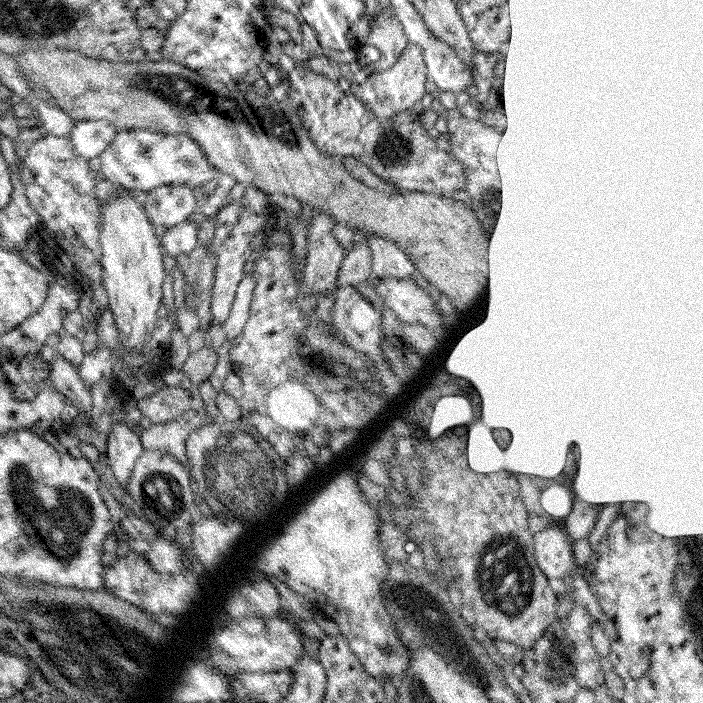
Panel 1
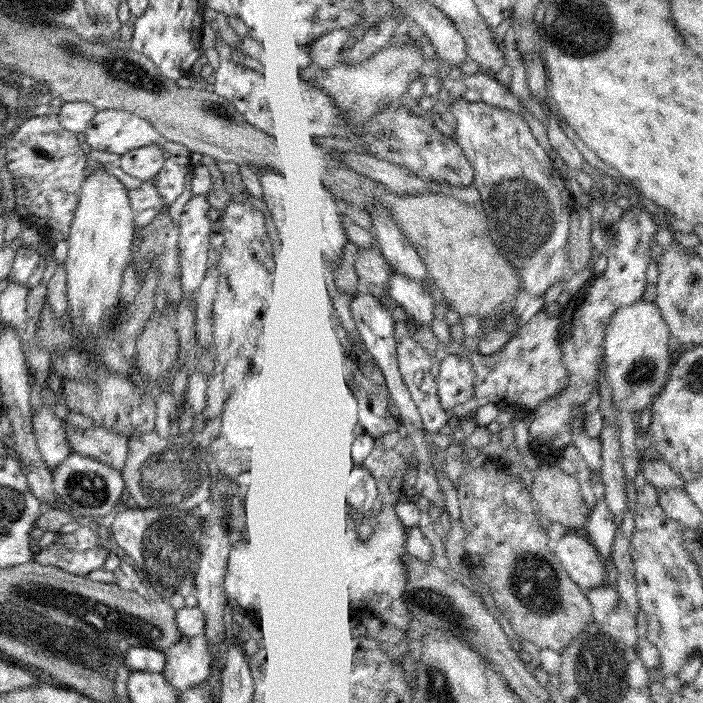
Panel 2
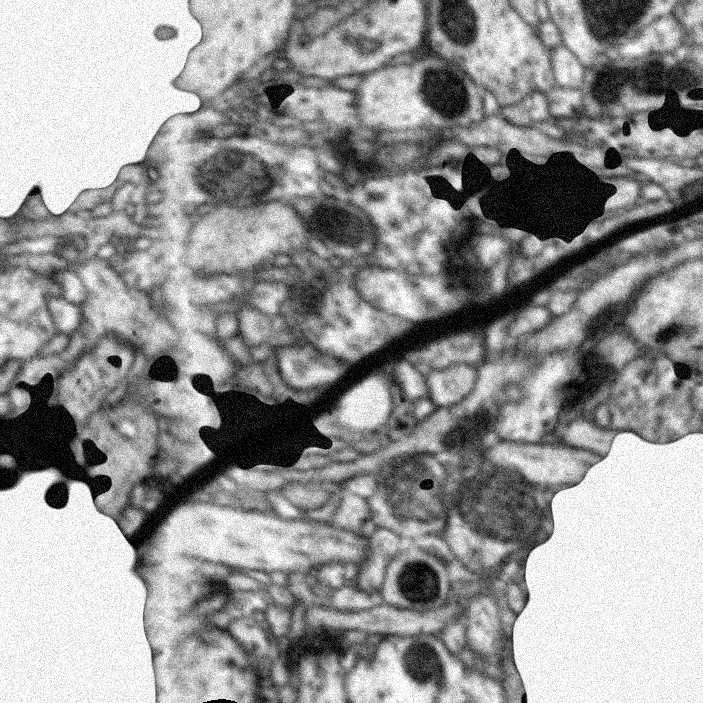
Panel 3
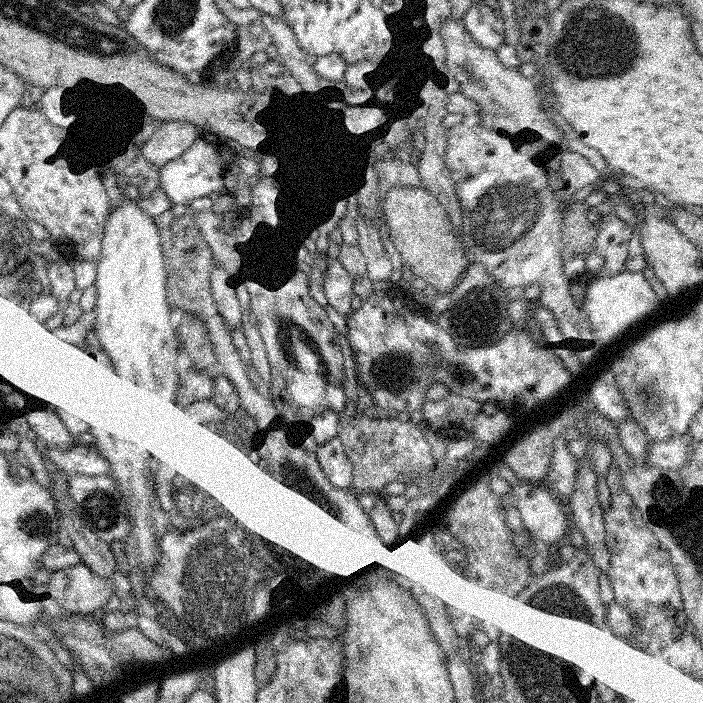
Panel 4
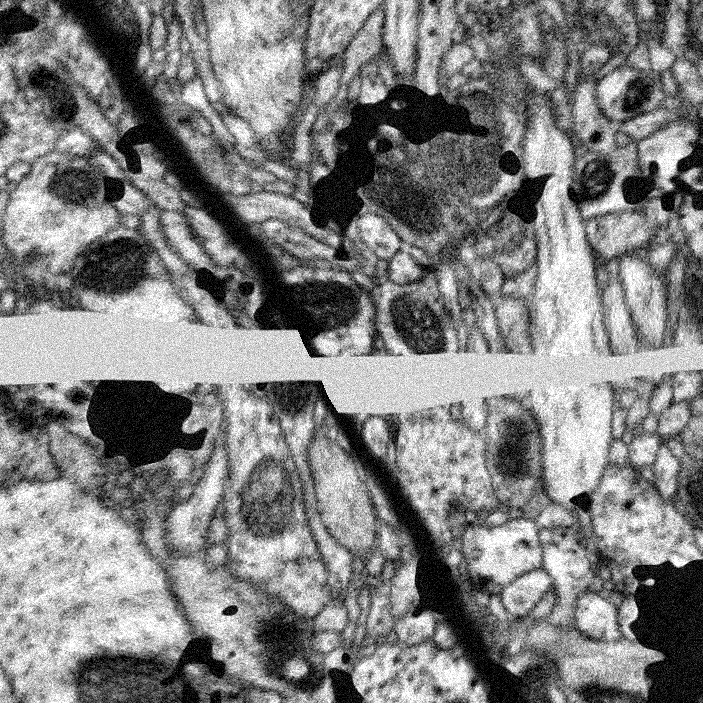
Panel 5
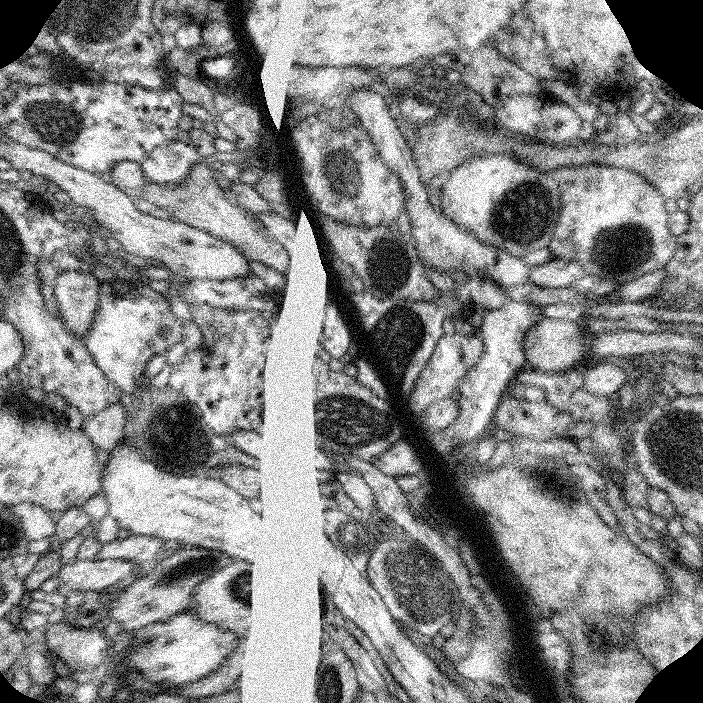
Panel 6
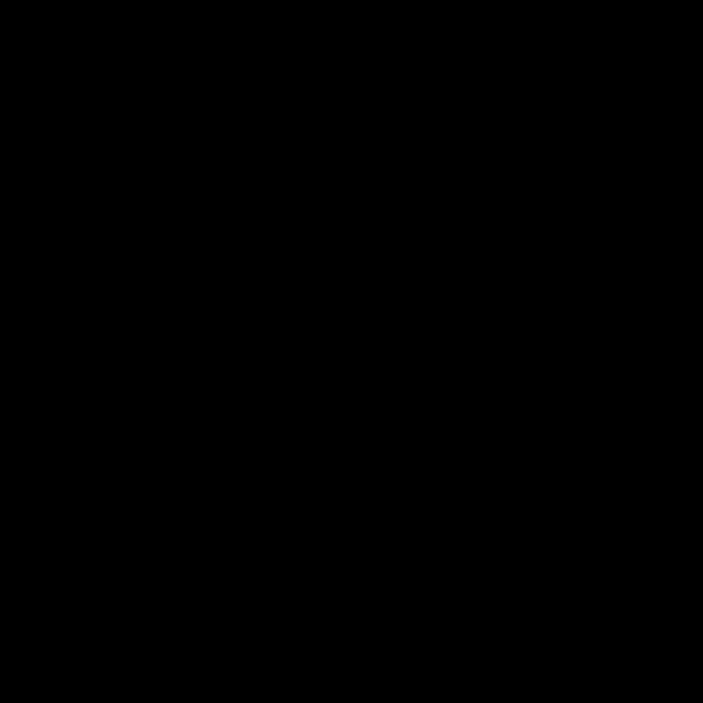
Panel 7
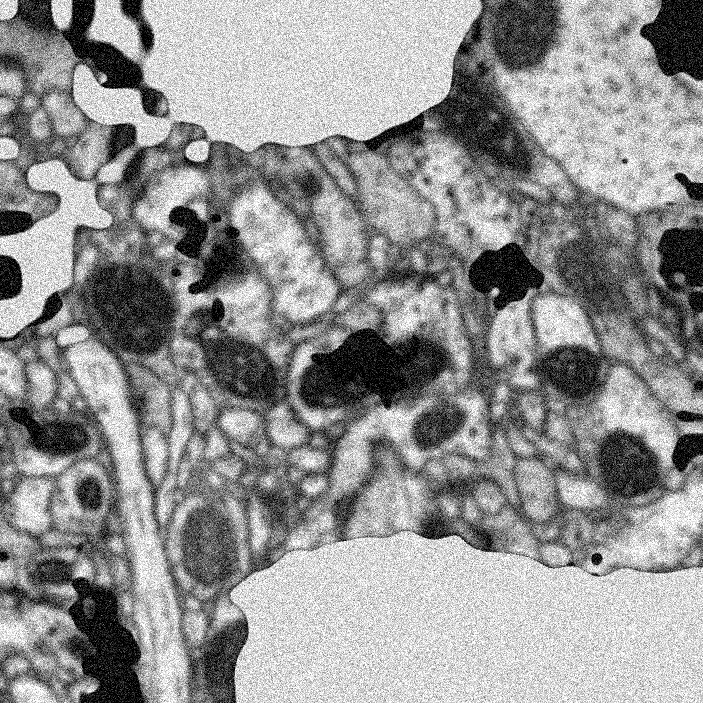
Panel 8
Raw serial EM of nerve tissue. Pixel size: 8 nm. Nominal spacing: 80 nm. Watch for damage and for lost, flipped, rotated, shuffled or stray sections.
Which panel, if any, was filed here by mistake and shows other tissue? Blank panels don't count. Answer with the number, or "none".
none

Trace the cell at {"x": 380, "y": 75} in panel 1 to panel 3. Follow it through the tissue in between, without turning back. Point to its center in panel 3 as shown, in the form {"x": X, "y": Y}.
{"x": 109, "y": 304}

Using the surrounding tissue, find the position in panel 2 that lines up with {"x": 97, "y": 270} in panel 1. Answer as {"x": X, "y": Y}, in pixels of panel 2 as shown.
{"x": 68, "y": 217}

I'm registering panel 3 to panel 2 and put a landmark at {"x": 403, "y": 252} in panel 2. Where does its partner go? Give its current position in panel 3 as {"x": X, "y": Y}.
{"x": 236, "y": 281}

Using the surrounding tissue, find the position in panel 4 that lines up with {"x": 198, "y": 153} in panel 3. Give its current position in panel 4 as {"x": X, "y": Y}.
{"x": 530, "y": 172}

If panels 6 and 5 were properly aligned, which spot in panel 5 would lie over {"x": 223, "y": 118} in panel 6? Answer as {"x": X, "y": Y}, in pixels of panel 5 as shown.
{"x": 348, "y": 626}

